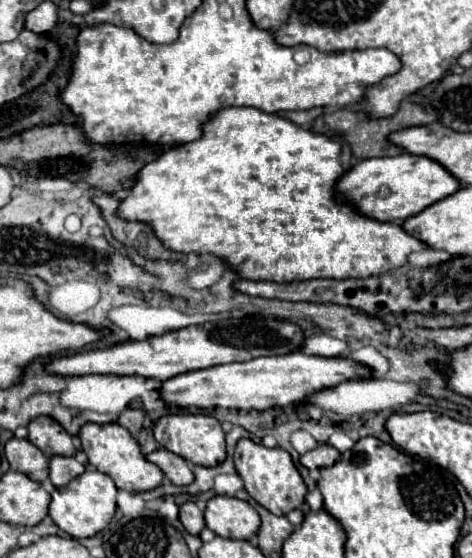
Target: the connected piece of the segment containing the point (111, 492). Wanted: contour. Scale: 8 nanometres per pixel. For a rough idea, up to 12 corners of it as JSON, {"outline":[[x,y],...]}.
{"outline":[[87,470],[53,490],[49,516],[71,538],[113,520],[117,486]]}

